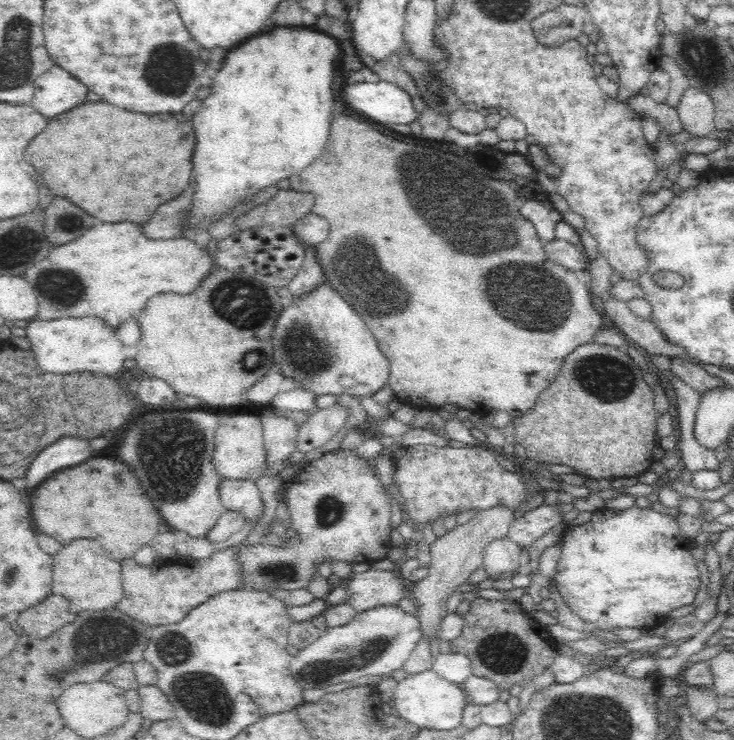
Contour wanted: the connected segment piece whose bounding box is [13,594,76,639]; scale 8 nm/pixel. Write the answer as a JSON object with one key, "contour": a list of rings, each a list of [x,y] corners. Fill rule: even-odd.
{"contour":[[[48,596],[40,604],[36,603],[17,613],[14,617],[23,632],[39,639],[48,638],[54,631],[76,618],[70,612],[69,602],[63,596]]]}

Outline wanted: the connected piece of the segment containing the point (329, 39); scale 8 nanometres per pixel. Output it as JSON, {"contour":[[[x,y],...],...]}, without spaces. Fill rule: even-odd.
{"contour":[[[312,27],[270,28],[227,51],[202,106],[191,118],[197,140],[192,156],[195,172],[192,177],[197,185],[187,214],[187,228],[191,232],[207,231],[230,208],[246,202],[258,190],[298,174],[322,154],[330,136],[328,120],[332,118],[334,106],[330,84],[340,54],[340,45],[334,37]]]}

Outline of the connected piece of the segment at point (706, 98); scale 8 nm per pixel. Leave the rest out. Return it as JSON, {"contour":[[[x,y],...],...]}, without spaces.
{"contour":[[[688,87],[681,96],[677,113],[683,130],[691,137],[710,137],[715,131],[715,106],[710,95],[702,89]]]}

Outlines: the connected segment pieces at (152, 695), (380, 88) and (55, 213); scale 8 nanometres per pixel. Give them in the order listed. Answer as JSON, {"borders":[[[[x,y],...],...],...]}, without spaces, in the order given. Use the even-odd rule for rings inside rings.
{"borders":[[[[157,684],[140,685],[137,691],[140,699],[139,712],[143,718],[150,718],[153,721],[174,719],[173,706]]],[[[358,82],[344,88],[346,108],[374,122],[410,124],[419,116],[412,105],[412,96],[403,88],[386,82]]],[[[54,198],[46,208],[43,229],[52,246],[76,240],[92,226],[94,216],[86,214],[82,208],[78,208],[66,198]]]]}

